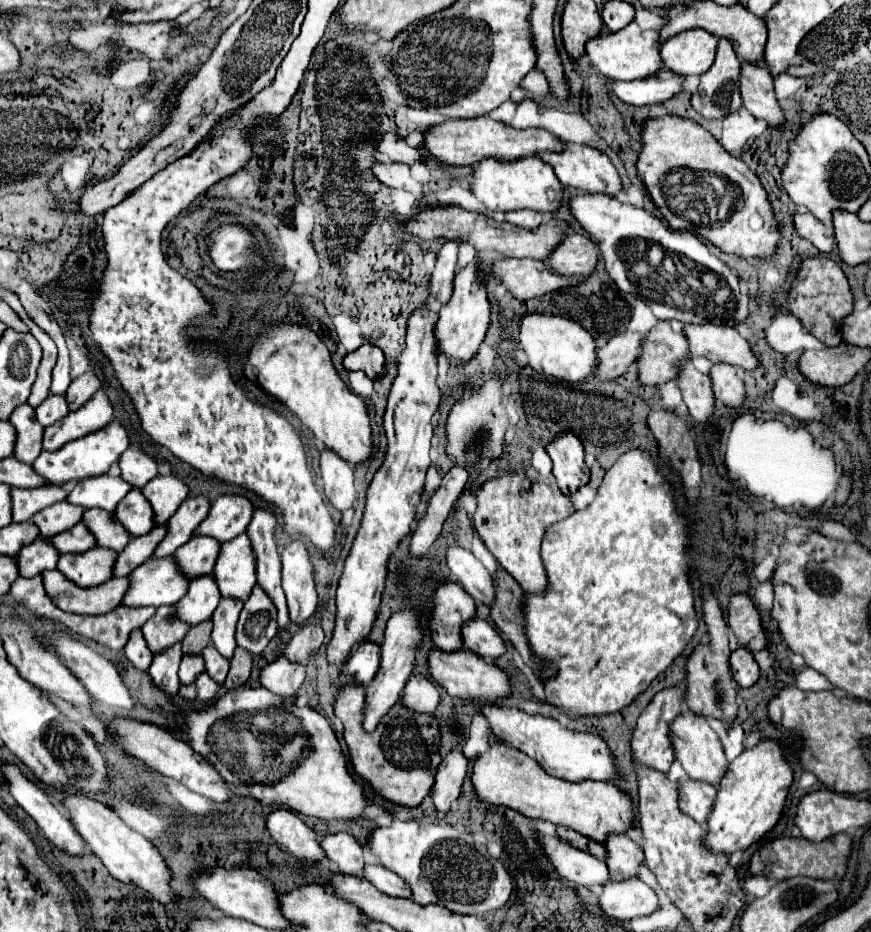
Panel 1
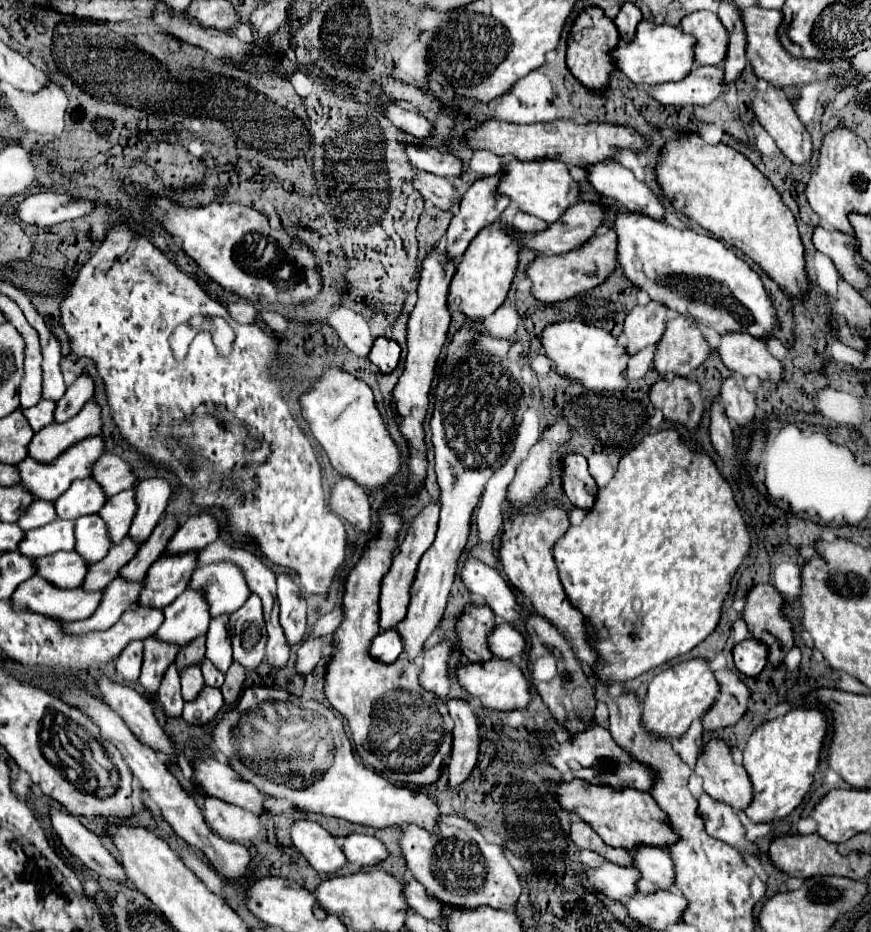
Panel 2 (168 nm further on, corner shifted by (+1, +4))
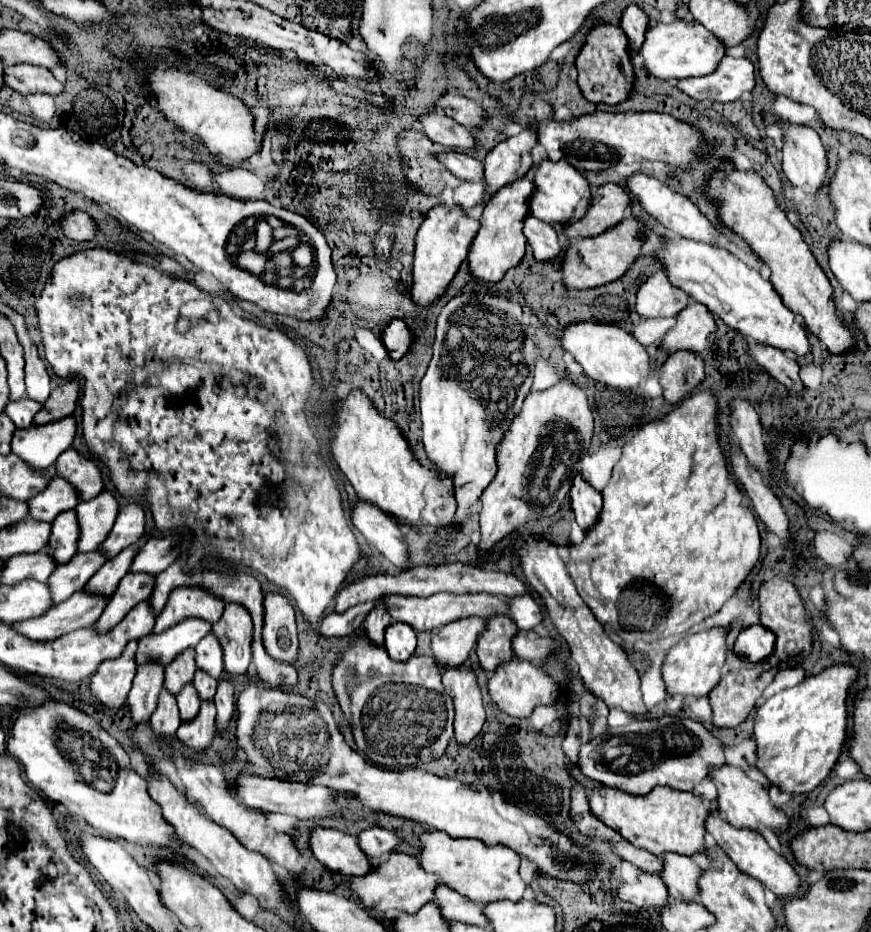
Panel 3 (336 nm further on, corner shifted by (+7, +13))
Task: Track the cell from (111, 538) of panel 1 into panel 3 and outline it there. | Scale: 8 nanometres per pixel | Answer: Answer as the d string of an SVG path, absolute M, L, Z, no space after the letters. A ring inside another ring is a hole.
M65 510L51 522L51 536L45 552L59 564L69 562L77 554L77 514Z

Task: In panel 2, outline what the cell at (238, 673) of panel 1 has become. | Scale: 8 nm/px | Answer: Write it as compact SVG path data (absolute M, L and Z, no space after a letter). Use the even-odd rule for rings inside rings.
M233 661L229 671L225 673L225 683L221 687L225 703L235 703L237 701L239 691L243 687L243 681L245 681L245 667L241 667L241 663Z

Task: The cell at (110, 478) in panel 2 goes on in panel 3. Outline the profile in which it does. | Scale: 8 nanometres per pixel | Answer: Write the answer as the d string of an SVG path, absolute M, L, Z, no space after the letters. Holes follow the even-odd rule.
M67 448L55 462L57 476L65 476L69 484L77 490L79 502L95 498L103 490L103 478L95 462L85 460L73 448Z

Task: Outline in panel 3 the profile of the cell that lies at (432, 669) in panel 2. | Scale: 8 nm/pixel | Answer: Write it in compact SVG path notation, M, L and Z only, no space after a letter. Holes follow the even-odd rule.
M481 616L459 618L445 624L431 642L435 658L441 660L445 666L459 666L467 662L477 646L479 636L485 632L485 626L487 620Z

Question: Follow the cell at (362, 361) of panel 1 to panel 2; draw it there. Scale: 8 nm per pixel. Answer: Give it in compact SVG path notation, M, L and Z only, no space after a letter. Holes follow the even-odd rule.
M377 337L373 341L373 347L371 347L367 359L371 363L375 363L381 373L391 373L399 363L399 355L401 355L401 349L395 341L385 339L385 337Z

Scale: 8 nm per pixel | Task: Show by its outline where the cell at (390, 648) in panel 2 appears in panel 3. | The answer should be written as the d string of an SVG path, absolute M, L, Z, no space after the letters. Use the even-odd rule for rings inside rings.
M391 624L385 632L385 650L395 662L407 662L415 652L417 636L409 624Z

